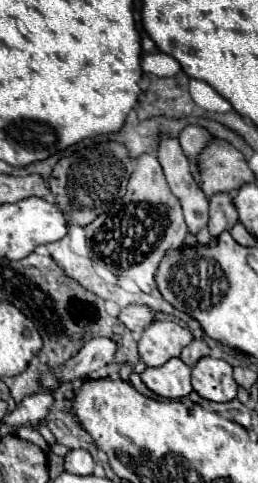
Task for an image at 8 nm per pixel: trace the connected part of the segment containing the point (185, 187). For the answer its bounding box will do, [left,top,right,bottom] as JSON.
[157,139,209,235]

